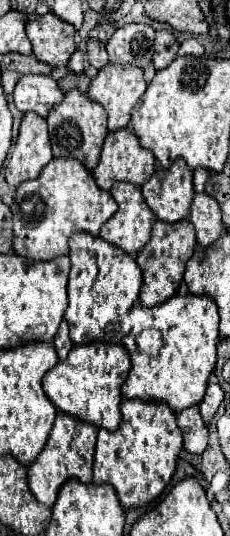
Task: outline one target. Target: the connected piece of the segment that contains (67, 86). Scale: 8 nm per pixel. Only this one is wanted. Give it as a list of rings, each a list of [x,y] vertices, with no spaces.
[[[68,71],[68,75],[58,81],[58,85],[60,85],[60,89],[64,93],[70,91],[70,89],[80,89],[82,93],[86,93],[86,89],[90,85],[90,77],[86,73],[72,73],[72,71]]]

